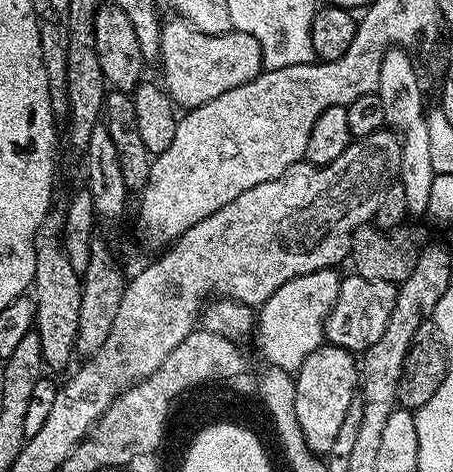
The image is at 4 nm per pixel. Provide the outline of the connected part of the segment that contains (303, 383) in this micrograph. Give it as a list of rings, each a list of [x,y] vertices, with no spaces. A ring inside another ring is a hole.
[[[323,344],[307,356],[295,372],[295,414],[308,448],[318,456],[332,453],[339,427],[343,424],[351,400],[359,388],[359,366],[352,351],[341,346]]]

